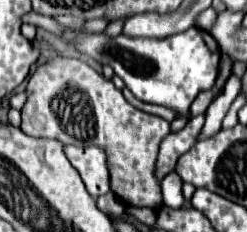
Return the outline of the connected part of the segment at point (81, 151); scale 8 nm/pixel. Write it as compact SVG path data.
M66 145L64 153L66 153L68 161L72 163L72 167L80 173L80 177L92 197L98 198L111 191L106 154L100 147Z

